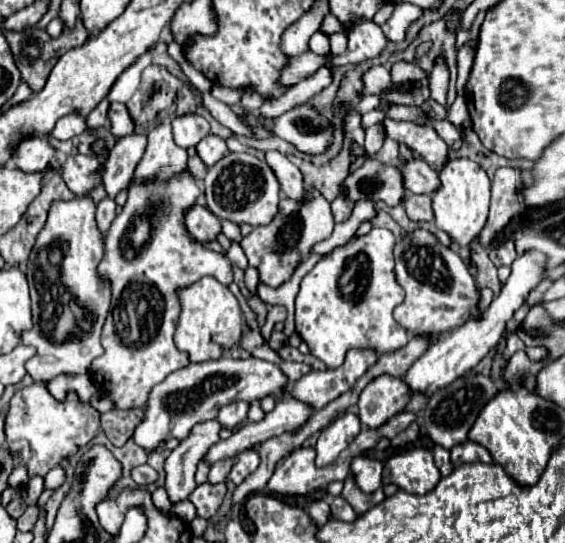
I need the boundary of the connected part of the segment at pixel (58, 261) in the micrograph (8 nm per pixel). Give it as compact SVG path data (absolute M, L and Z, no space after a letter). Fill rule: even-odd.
M75 197L73 201L55 201L51 205L47 223L41 229L41 233L37 235L37 243L35 243L31 255L29 255L27 265L25 265L27 267L25 275L27 275L27 281L29 281L29 287L31 287L31 301L33 301L33 329L23 331L21 341L23 341L23 345L37 347L37 355L31 357L25 363L27 373L35 381L51 381L57 375L87 373L89 367L91 367L91 361L105 351L103 345L101 345L101 327L103 327L103 321L105 321L107 311L109 311L111 289L109 289L107 281L103 281L95 273L101 257L103 257L103 235L99 233L99 229L95 225L95 203L89 197ZM53 287L63 287L69 293L69 307L71 307L71 313L73 313L75 325L77 325L77 331L71 331L63 341L53 341L51 333L47 333L47 329L45 329L45 319L41 315L43 299L51 297Z

